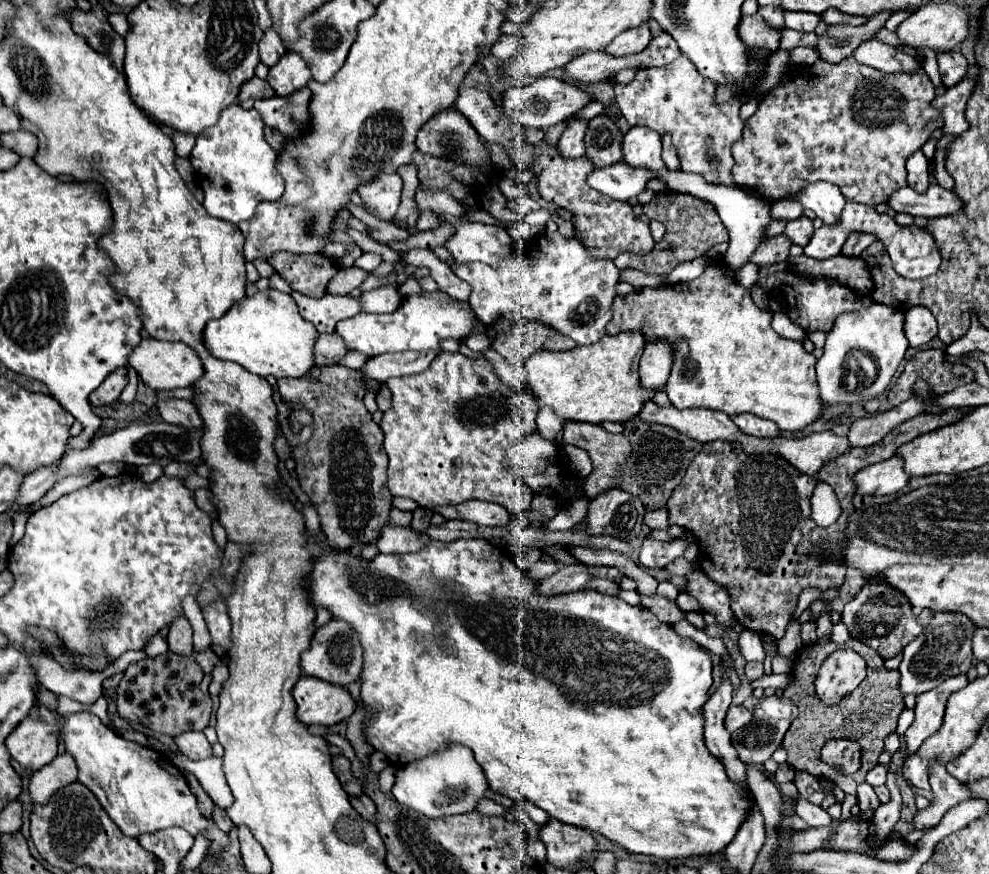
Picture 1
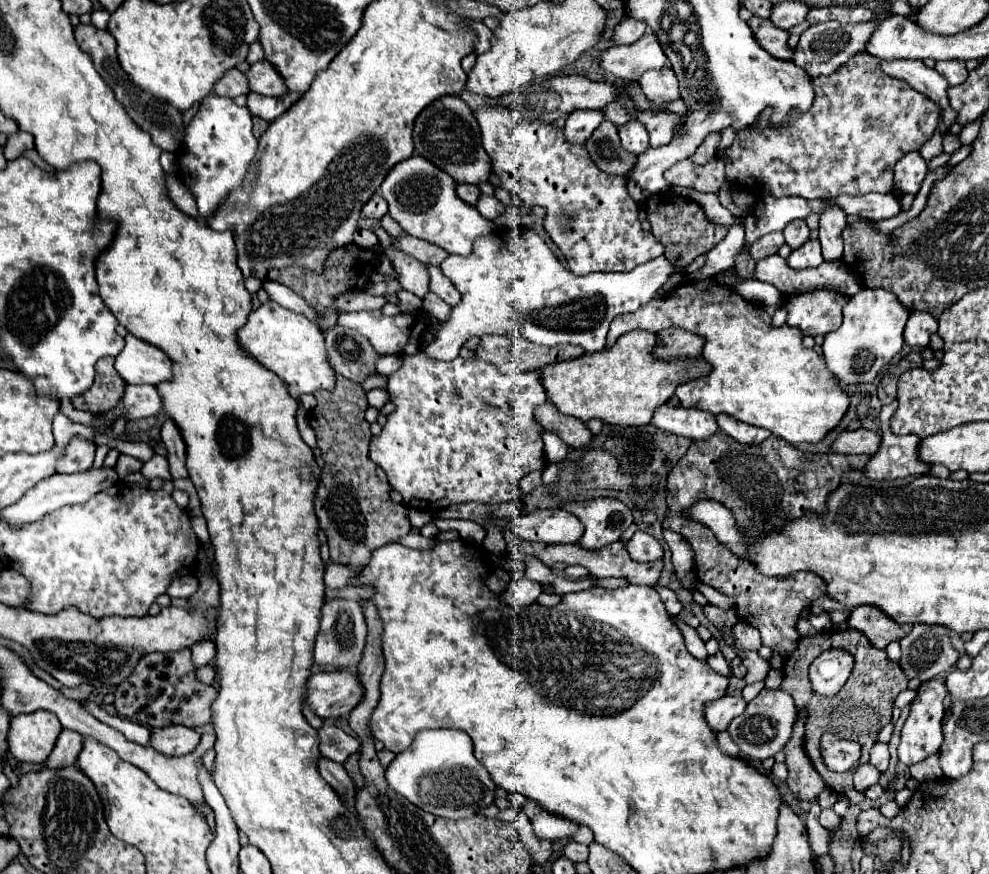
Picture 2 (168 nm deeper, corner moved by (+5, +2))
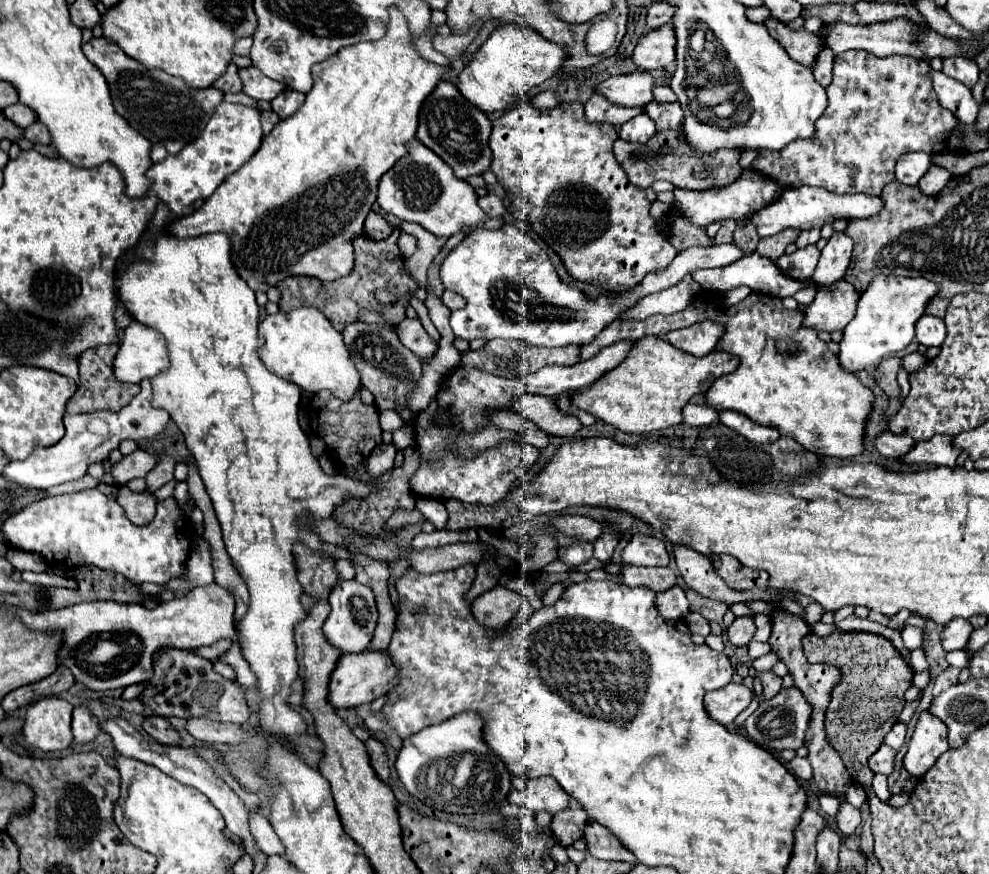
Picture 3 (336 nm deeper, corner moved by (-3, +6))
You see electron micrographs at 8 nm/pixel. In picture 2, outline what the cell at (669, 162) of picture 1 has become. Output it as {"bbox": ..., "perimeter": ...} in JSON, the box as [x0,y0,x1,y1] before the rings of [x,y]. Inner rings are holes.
{"bbox":[638,112,680,148],"perimeter":[[[640,112],[638,120],[646,126],[648,134],[650,134],[650,146],[652,148],[660,148],[664,144],[668,144],[674,138],[674,124],[680,116],[672,114],[672,112]]]}

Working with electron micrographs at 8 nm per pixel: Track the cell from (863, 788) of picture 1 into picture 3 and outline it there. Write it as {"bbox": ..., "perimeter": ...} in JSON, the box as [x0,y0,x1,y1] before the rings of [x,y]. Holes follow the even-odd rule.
{"bbox":[870,744,896,776],"perimeter":[[[882,744],[880,750],[876,754],[872,754],[872,758],[870,758],[872,772],[888,776],[894,770],[894,758],[896,758],[896,750],[886,746],[886,744]]]}

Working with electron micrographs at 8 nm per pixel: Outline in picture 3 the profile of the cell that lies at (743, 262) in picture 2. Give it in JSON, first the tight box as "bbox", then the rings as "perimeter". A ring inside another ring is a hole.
{"bbox":[734,218,758,254],"perimeter":[[[750,218],[738,220],[736,222],[736,230],[734,230],[734,244],[740,246],[740,250],[744,250],[746,254],[756,252],[756,244],[758,244],[758,234],[756,234],[756,226],[752,226]]]}

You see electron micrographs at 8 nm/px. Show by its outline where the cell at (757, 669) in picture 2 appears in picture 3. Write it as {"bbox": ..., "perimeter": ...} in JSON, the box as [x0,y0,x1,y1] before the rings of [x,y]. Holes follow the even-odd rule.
{"bbox":[758,672,782,700],"perimeter":[[[764,672],[764,674],[760,674],[758,678],[762,680],[762,686],[764,686],[764,700],[774,698],[774,696],[780,692],[780,688],[782,688],[782,680],[780,680],[776,674],[772,674],[772,672]]]}

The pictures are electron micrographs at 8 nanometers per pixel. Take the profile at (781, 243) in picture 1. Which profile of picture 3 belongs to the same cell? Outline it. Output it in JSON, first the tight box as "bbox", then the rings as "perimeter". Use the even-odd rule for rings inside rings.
{"bbox":[756,230,800,260],"perimeter":[[[784,230],[784,232],[774,234],[774,236],[770,236],[770,238],[762,238],[762,240],[758,242],[756,252],[758,252],[760,256],[766,256],[766,258],[770,258],[770,260],[776,260],[776,258],[780,258],[780,256],[784,254],[784,248],[786,248],[788,244],[796,242],[798,234],[800,234],[798,230]]]}

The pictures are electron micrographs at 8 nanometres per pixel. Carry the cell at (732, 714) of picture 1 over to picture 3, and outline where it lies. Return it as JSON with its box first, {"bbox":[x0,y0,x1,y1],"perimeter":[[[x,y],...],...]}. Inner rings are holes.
{"bbox":[704,684,752,726],"perimeter":[[[728,684],[724,688],[712,690],[704,696],[704,708],[708,716],[722,726],[730,726],[734,718],[750,704],[752,690],[744,684]]]}

